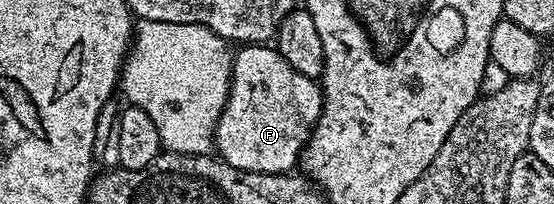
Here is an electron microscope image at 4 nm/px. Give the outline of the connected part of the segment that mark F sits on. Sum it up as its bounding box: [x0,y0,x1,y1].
[215,44,323,174]

